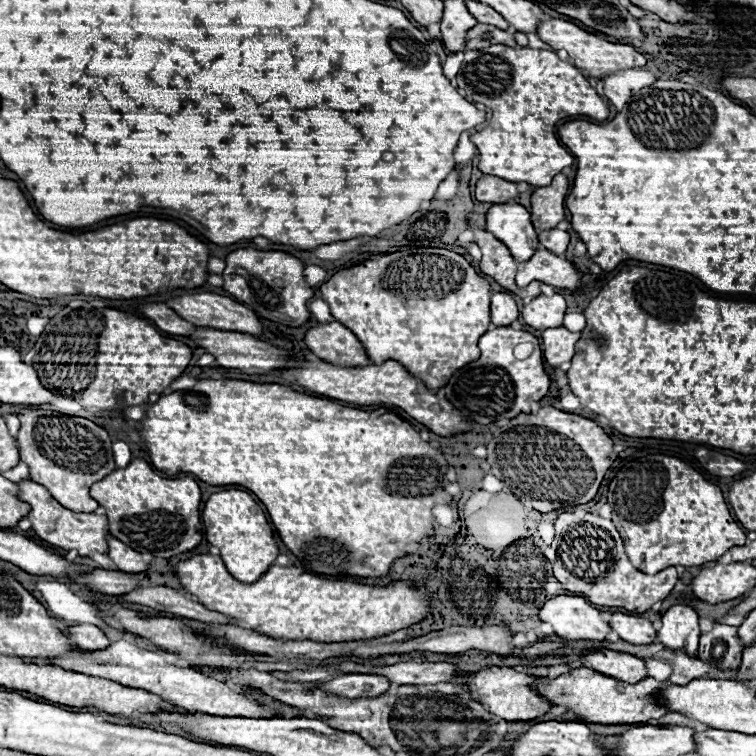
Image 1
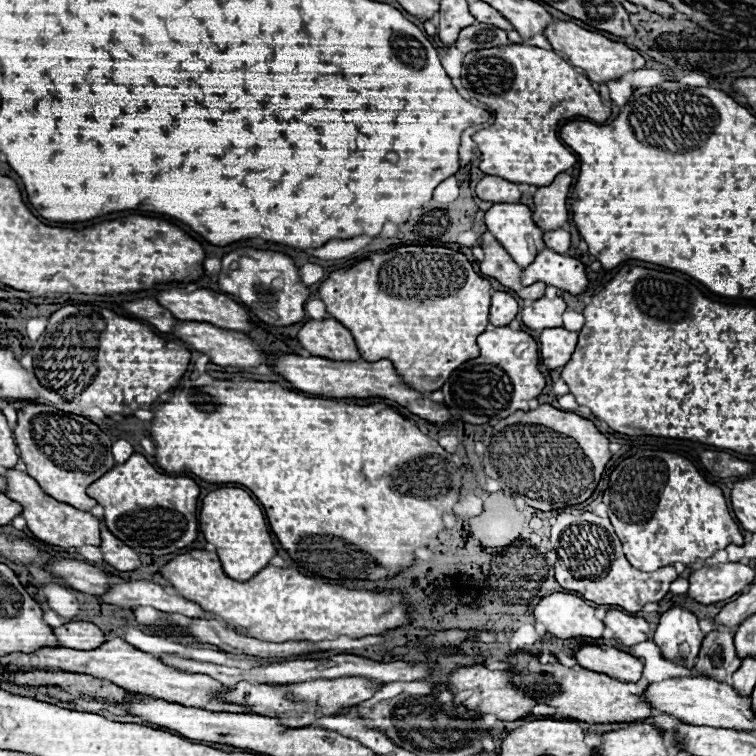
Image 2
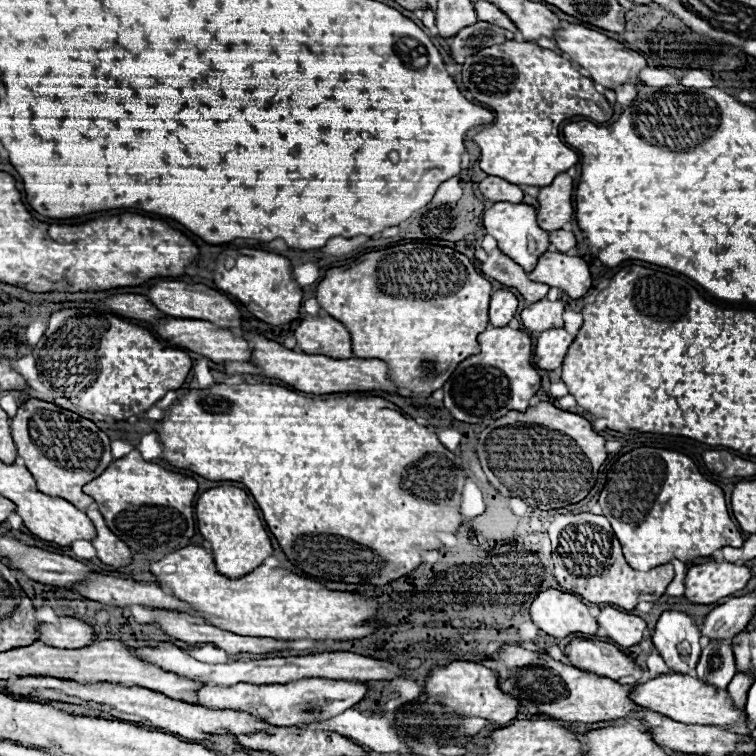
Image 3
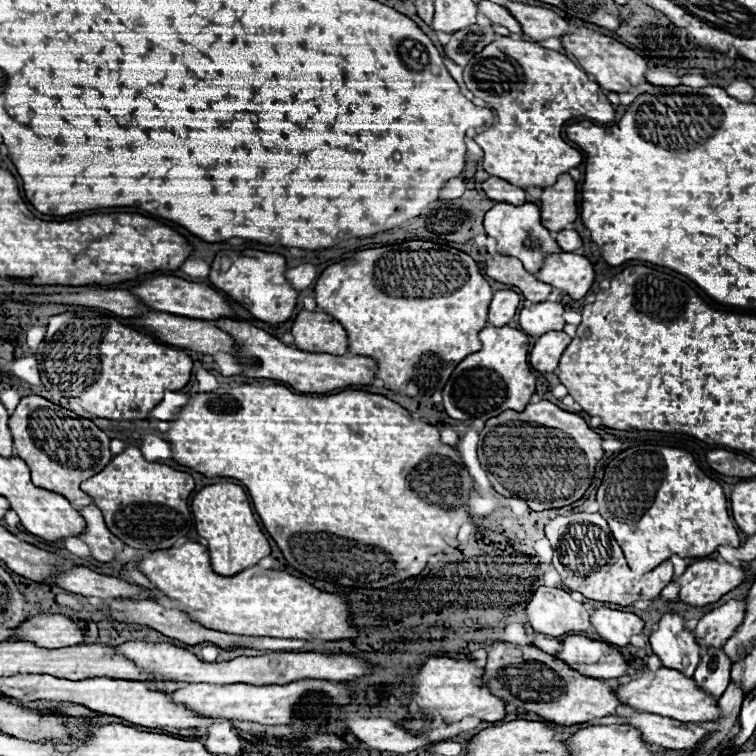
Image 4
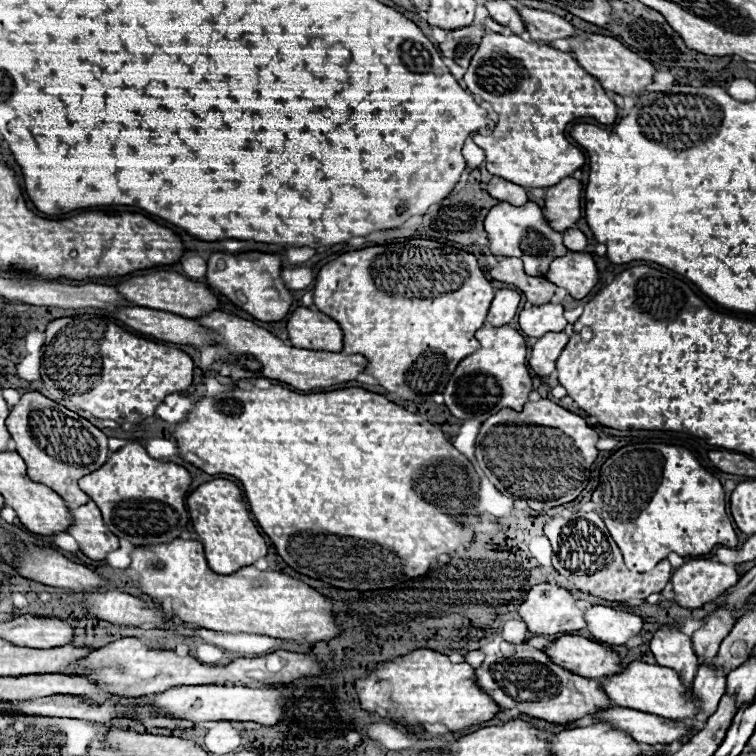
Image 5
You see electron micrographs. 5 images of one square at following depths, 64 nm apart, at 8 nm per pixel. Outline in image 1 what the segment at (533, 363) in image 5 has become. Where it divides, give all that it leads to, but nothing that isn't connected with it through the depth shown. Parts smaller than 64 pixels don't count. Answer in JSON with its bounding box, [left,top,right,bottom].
[542,326,580,368]

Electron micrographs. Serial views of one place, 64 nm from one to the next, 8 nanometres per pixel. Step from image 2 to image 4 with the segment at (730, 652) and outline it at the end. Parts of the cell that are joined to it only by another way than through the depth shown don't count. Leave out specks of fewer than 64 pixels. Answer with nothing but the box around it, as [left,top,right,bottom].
[692,648,730,700]

